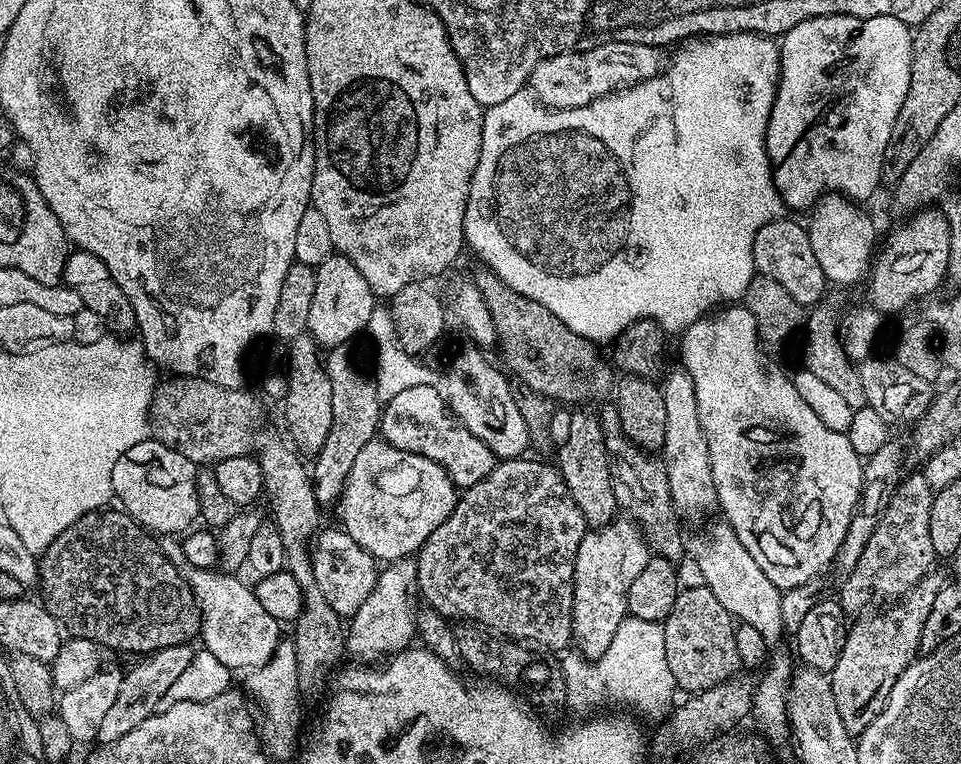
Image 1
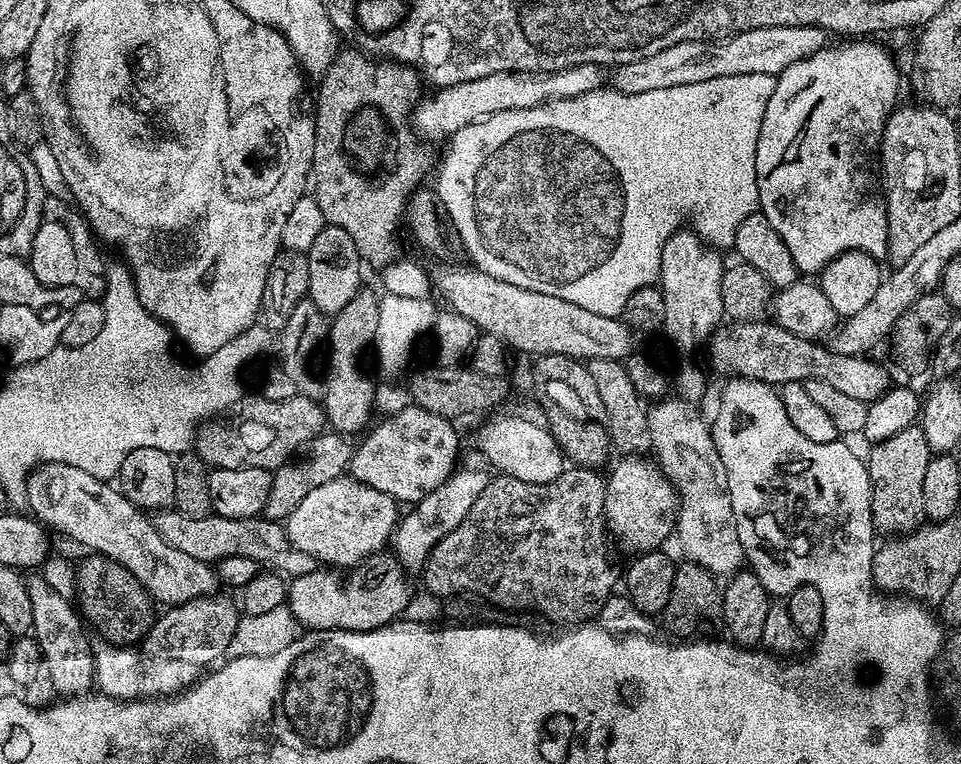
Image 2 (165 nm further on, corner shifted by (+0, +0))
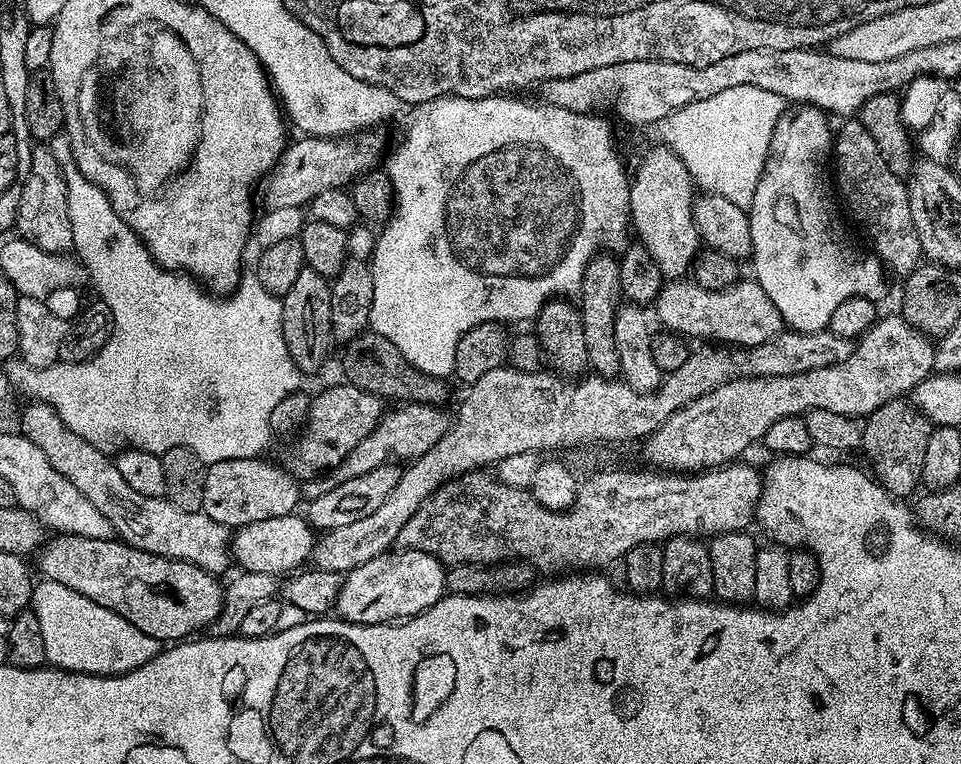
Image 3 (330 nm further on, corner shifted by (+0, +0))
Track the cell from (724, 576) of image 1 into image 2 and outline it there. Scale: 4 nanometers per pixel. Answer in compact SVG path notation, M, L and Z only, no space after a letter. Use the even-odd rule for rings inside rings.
M660 398L653 404L656 405L647 409L651 451L656 452L654 460L678 497L675 539L680 539L680 548L691 563L702 566L717 578L727 578L745 563L744 547L738 542L726 470L712 441L709 421L679 398Z

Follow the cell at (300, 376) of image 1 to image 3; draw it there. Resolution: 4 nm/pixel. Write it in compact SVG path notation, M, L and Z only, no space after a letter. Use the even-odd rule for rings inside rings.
M305 267L298 274L294 286L286 290L280 306L280 332L284 335L286 350L301 374L316 372L328 356L328 347L334 344L330 322L330 298L332 286L329 277L318 274L313 268Z

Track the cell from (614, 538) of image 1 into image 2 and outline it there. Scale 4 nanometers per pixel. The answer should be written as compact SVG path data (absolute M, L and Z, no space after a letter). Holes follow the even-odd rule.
M626 454L618 459L605 479L604 522L607 531L624 552L639 554L659 549L663 545L660 543L673 535L676 526L676 489L655 461L640 454Z

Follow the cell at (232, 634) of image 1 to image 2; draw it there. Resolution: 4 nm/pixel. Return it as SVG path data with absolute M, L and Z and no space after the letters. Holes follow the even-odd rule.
M50 462L33 468L26 481L26 504L32 507L31 515L49 529L57 528L74 543L88 548L84 550L89 553L109 556L130 570L153 601L175 606L217 591L216 573L205 561L190 558L190 554L170 546L158 534L155 523L149 517L147 520L147 515L131 504L119 487L86 474L86 470L78 470L78 466Z

